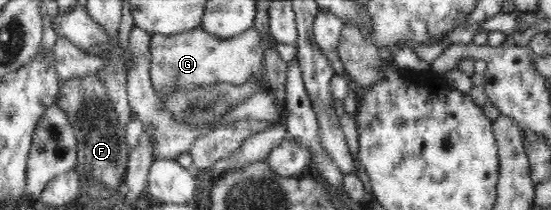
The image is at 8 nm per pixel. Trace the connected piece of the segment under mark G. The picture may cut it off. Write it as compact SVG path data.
M202 26L189 33L174 34L173 37L155 37L150 35L150 76L153 87L159 93L180 86L181 90L191 90L196 86L214 86L218 82L227 82L242 86L250 78L264 78L264 44L265 38L256 30L250 29L240 37L230 38L229 41L219 41L212 38Z

